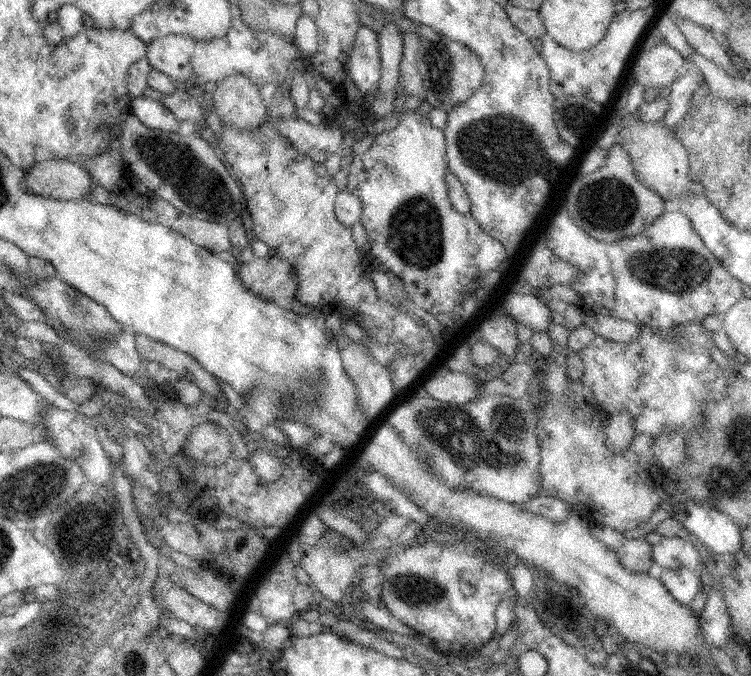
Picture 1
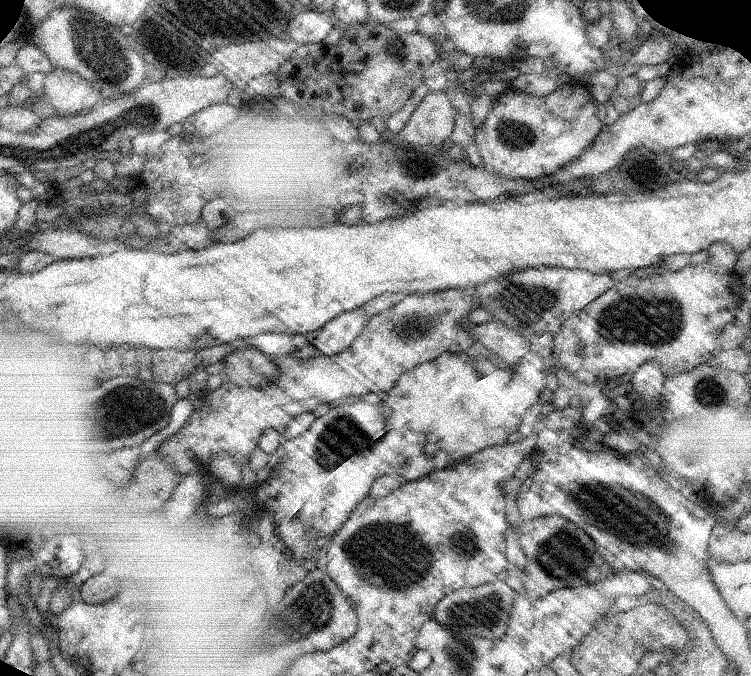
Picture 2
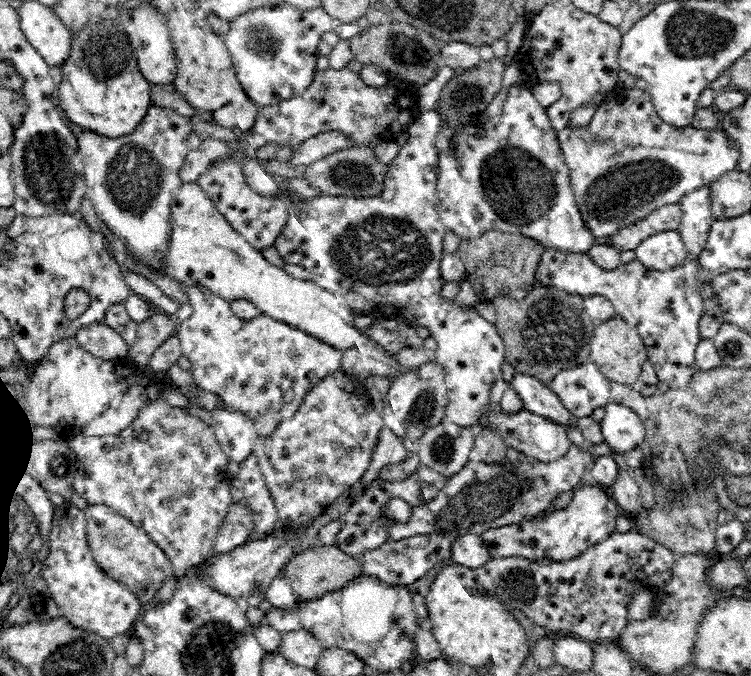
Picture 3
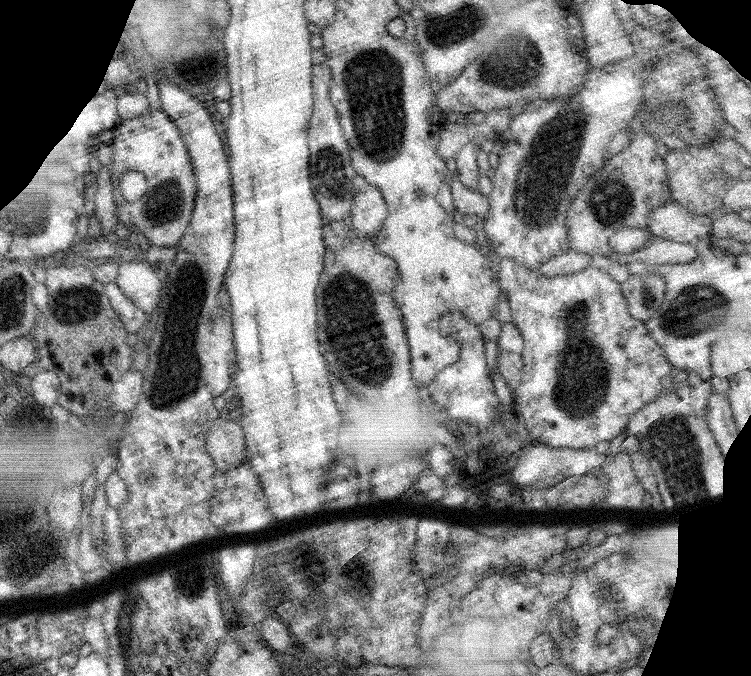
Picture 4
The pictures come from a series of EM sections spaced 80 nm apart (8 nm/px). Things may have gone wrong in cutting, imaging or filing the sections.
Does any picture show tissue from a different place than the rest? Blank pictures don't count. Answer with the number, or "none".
3

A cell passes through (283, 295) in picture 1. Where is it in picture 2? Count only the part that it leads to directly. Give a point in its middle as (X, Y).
(253, 367)

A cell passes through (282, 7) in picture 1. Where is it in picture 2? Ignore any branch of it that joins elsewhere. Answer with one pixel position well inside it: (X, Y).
(104, 586)

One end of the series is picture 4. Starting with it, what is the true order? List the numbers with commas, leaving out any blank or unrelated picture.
4, 2, 1

